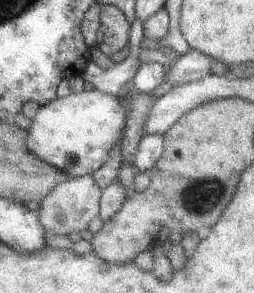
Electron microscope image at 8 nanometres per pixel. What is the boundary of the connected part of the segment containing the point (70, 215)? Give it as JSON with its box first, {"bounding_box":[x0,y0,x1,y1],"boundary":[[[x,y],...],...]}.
{"bounding_box":[36,174,101,237],"boundary":[[[91,174],[61,182],[38,203],[39,208],[36,212],[39,225],[45,232],[63,235],[63,237],[72,231],[78,233],[87,229],[87,223],[98,215],[100,193],[101,191]]]}

